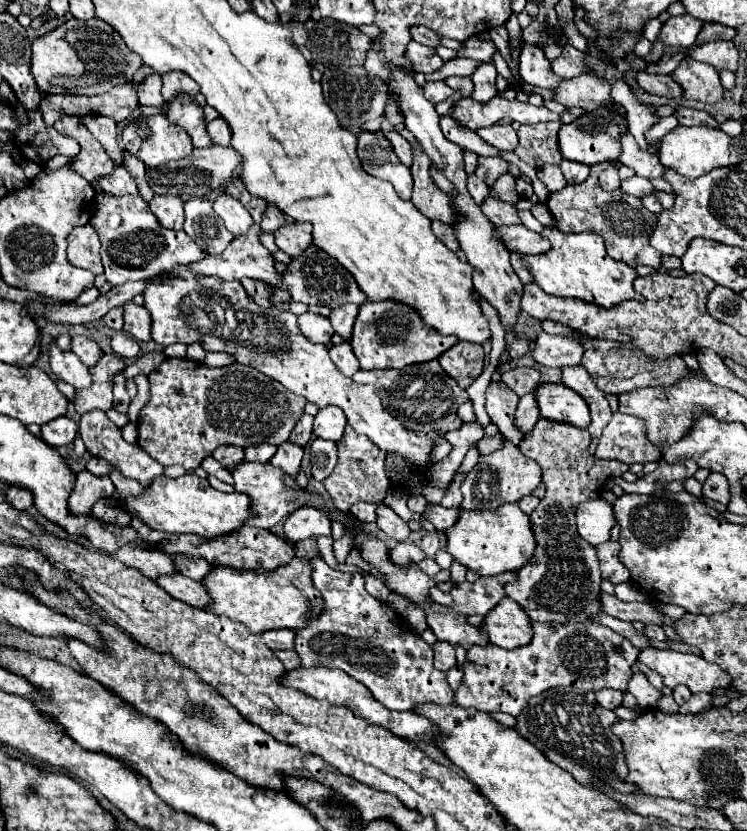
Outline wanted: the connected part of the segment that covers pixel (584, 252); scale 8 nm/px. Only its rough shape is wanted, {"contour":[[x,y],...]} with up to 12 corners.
{"contour":[[544,228],[552,244],[524,256],[558,298],[612,308],[642,302],[636,268],[590,232]]}

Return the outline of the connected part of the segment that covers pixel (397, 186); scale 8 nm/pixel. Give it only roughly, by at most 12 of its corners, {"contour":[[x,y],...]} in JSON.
{"contour":[[380,132],[358,136],[358,158],[370,176],[388,180],[410,200],[410,168]]}

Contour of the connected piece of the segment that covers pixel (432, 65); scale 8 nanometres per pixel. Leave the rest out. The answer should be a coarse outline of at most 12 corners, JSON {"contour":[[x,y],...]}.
{"contour":[[418,42],[408,44],[414,72],[436,72],[442,58],[436,50]]}

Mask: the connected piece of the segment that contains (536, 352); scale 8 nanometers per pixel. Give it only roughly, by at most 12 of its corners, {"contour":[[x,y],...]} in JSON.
{"contour":[[542,332],[532,358],[558,368],[580,364],[584,346]]}

